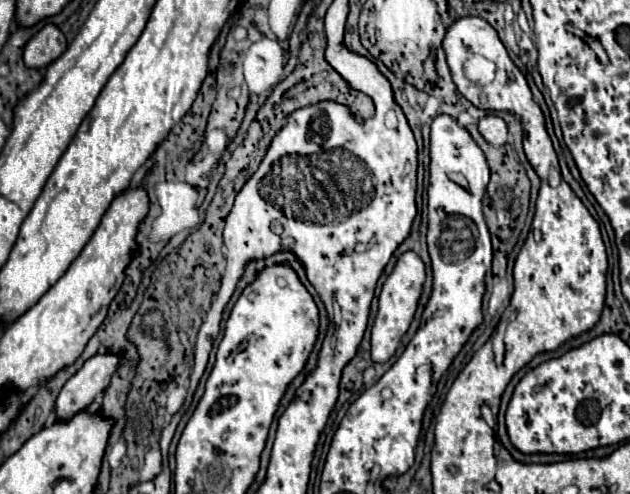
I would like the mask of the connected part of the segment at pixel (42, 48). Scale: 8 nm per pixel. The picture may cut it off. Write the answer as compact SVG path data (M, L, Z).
M45 25L31 41L25 45L25 65L31 69L43 69L53 63L67 49L65 35L55 25Z

